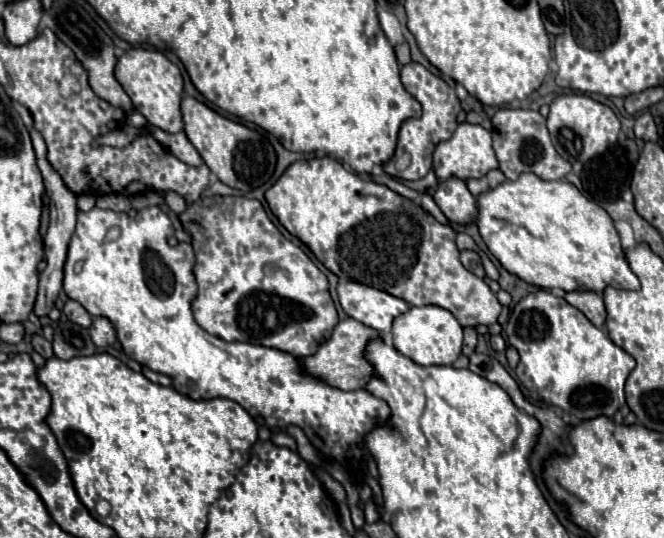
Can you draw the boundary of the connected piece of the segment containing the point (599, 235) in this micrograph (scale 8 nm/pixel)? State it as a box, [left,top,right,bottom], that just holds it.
[476,173,638,293]

